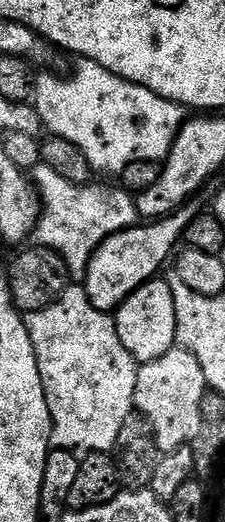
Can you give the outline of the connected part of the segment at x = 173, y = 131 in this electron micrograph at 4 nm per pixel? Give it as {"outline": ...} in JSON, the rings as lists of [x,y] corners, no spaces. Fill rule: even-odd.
{"outline":[[[80,60],[73,71],[73,77],[59,77],[53,73],[41,74],[34,82],[33,105],[42,126],[54,135],[61,135],[82,149],[87,161],[91,162],[94,172],[109,173],[113,177],[121,174],[132,161],[151,160],[162,162],[168,159],[170,152],[176,146],[177,137],[186,119],[186,108],[173,103],[170,99],[151,93],[145,86],[129,82],[103,69],[97,62]]]}

